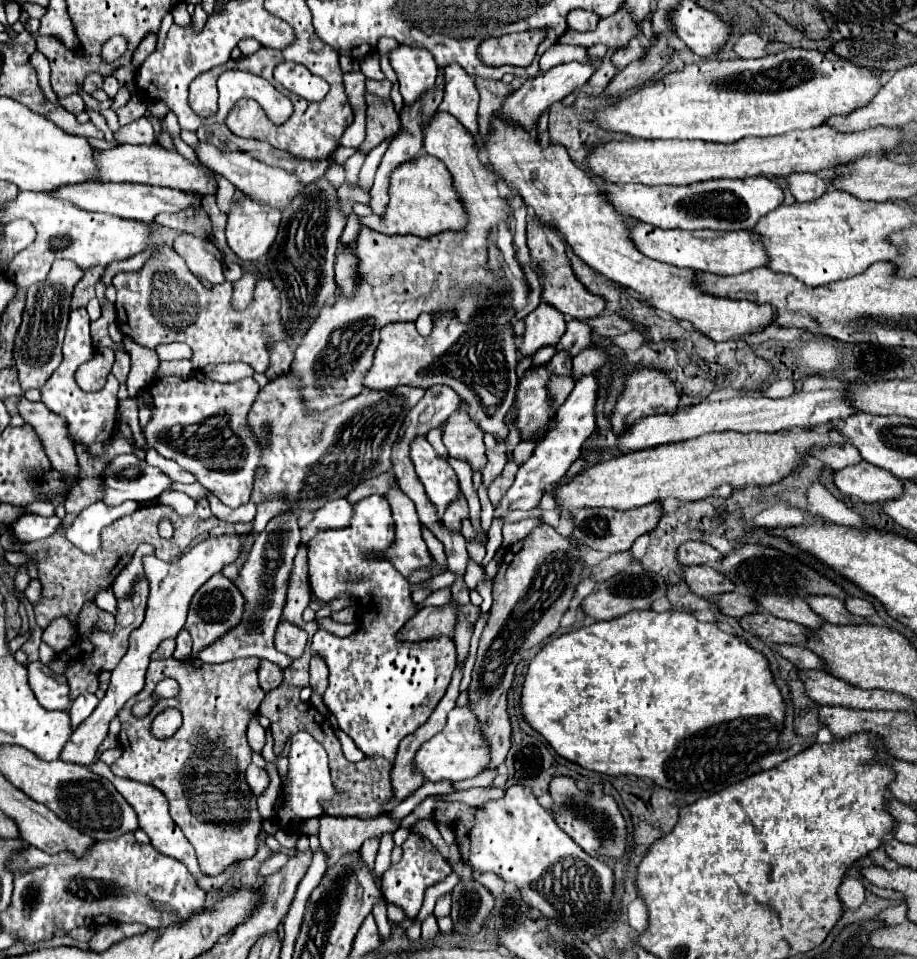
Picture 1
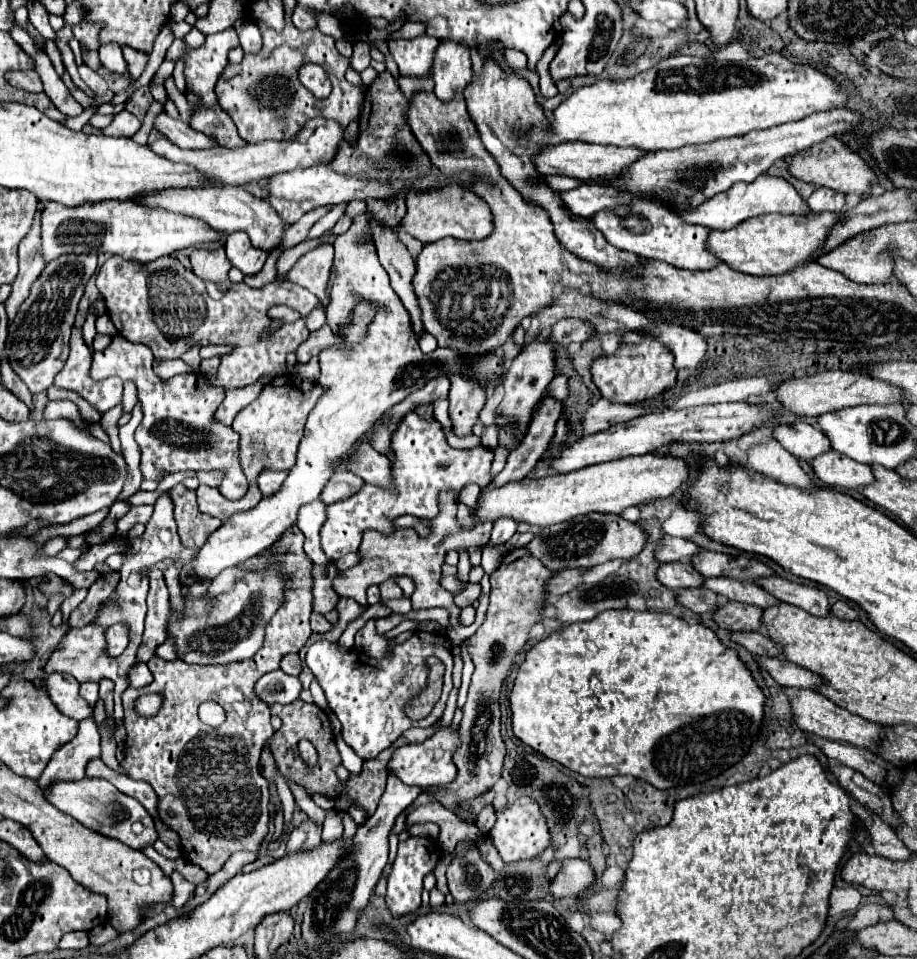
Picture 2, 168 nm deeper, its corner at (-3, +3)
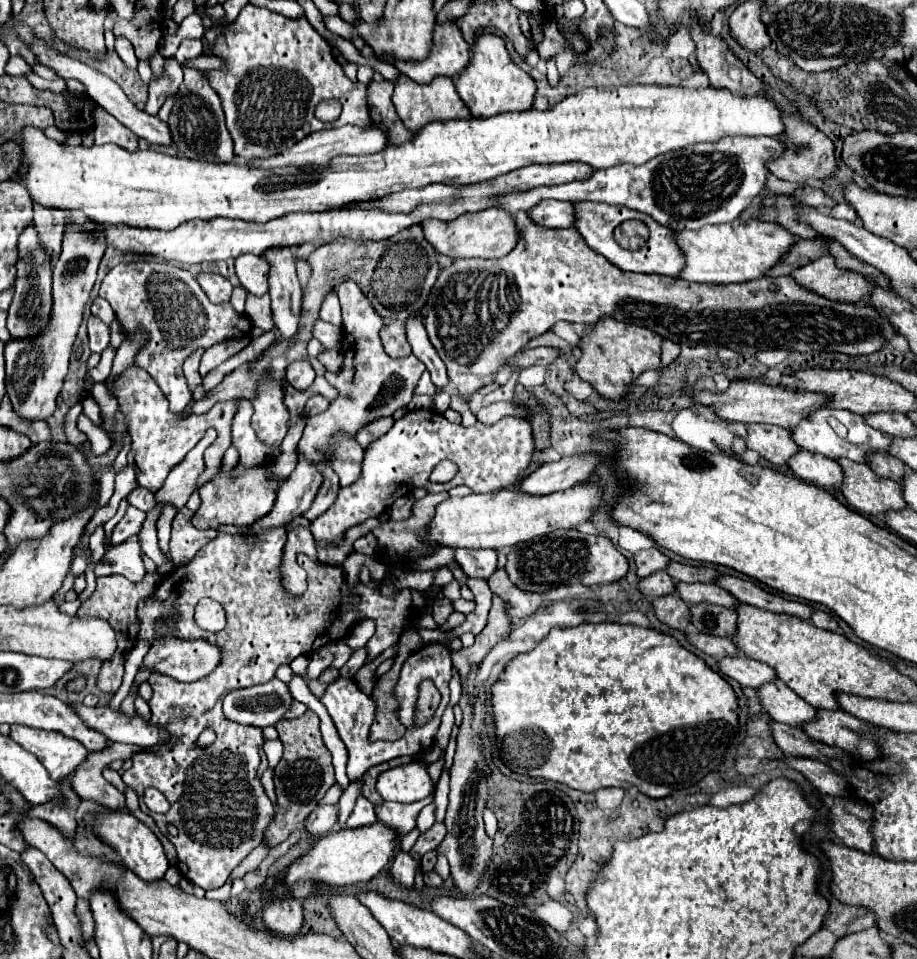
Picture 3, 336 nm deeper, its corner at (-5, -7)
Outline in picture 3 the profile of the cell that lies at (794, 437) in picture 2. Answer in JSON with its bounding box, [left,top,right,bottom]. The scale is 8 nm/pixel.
[746,425,800,465]

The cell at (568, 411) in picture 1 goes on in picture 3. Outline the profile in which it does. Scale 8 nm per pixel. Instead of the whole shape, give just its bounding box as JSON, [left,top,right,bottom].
[454,549,496,579]

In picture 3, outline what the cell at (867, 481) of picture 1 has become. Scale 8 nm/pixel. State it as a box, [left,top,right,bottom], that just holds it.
[788,451,842,489]

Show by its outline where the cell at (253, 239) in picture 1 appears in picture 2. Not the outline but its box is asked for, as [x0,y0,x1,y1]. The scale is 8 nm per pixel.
[226,233,268,275]

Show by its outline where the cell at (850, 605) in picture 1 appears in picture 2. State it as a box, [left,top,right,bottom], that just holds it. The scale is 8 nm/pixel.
[832,601,858,619]

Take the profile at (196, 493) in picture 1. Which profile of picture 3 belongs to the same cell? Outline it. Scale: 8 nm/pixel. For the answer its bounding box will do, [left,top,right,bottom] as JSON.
[112,507,146,545]

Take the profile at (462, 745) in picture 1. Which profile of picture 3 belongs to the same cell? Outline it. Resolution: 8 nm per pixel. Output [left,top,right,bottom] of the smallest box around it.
[376,763,432,803]

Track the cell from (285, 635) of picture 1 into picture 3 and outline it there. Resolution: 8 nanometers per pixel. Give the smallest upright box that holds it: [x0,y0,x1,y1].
[122,527,418,889]

